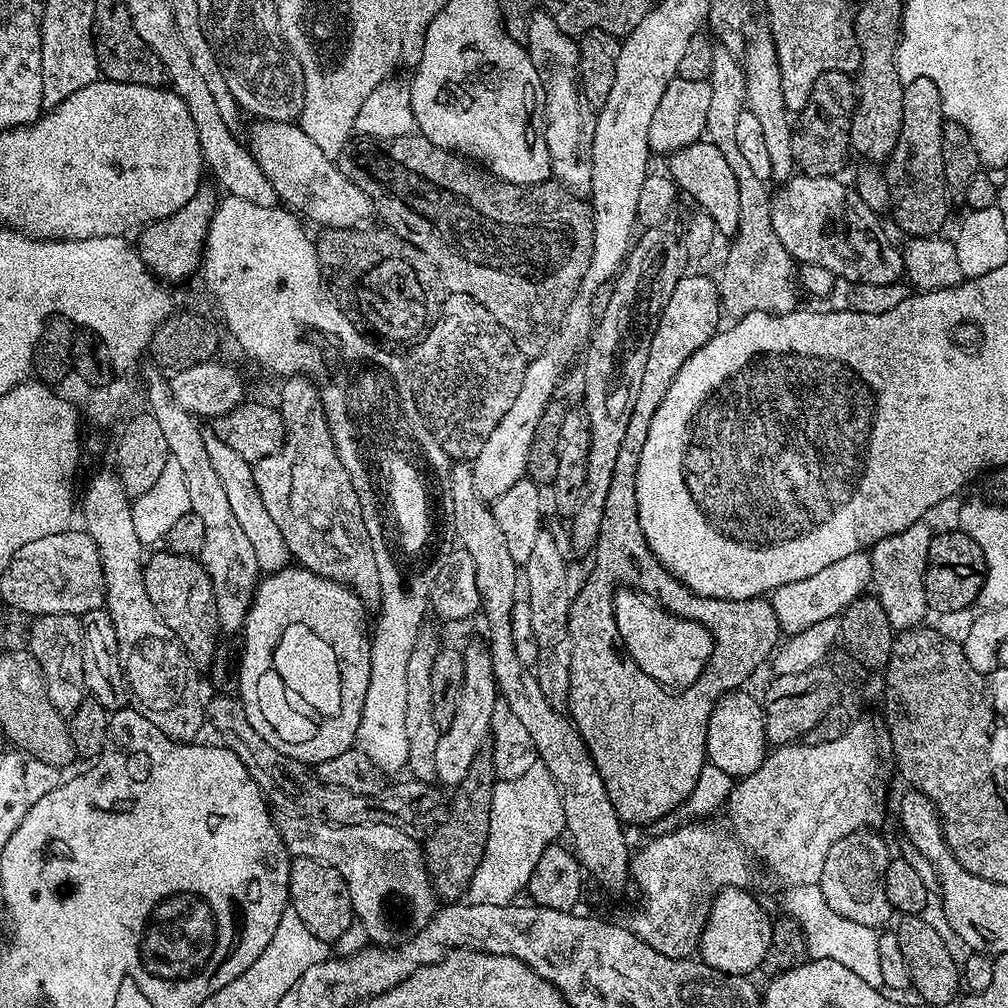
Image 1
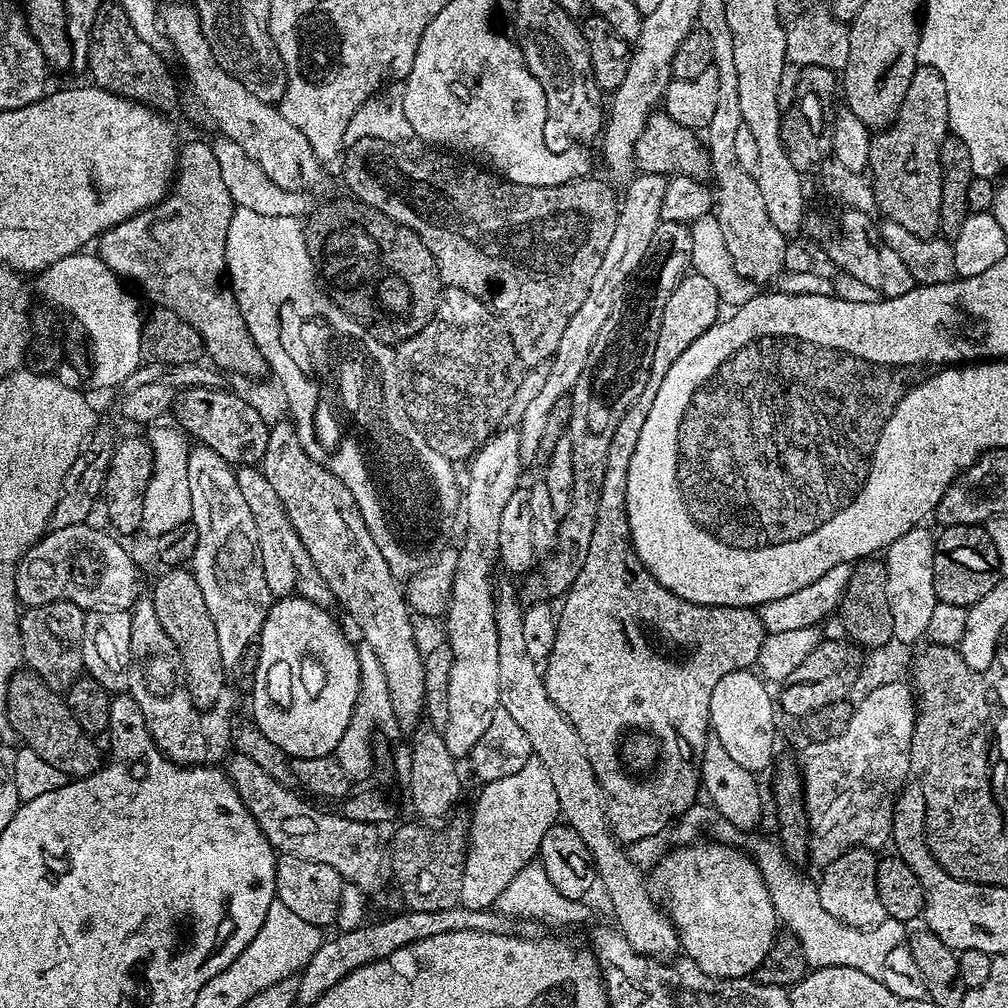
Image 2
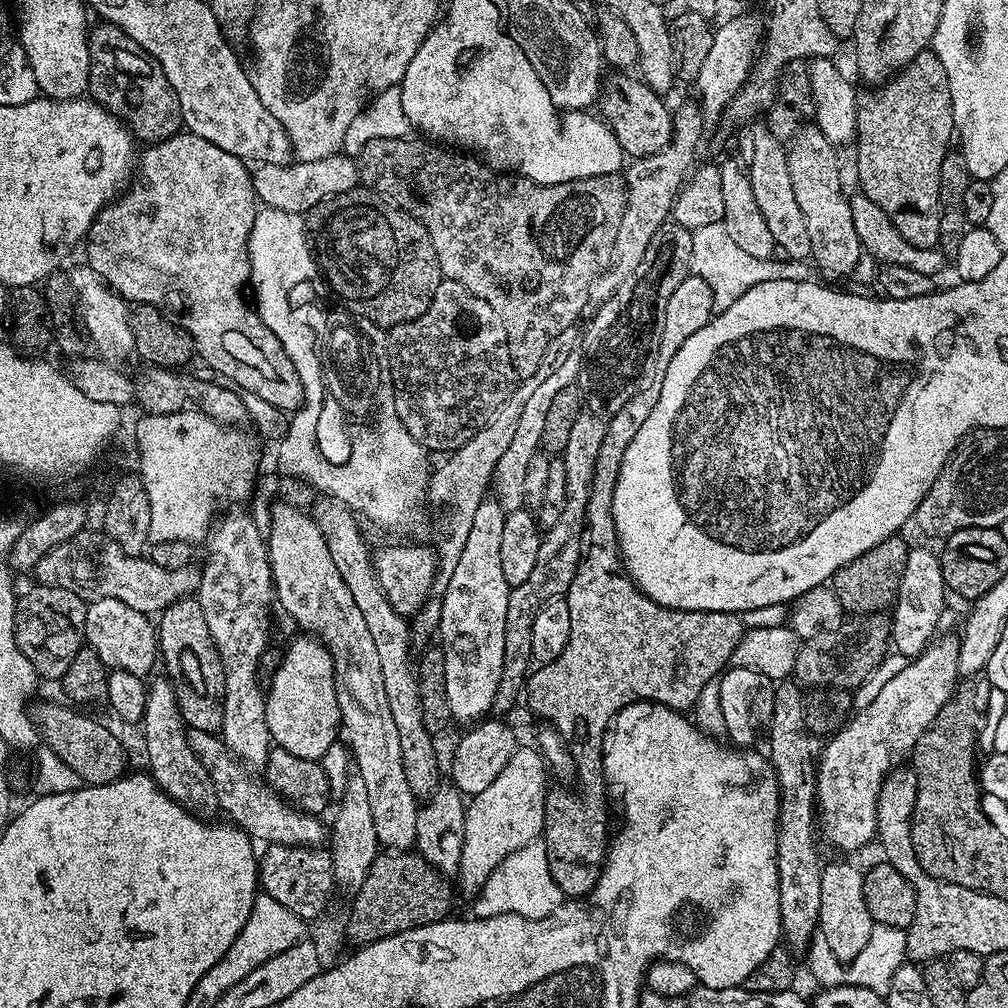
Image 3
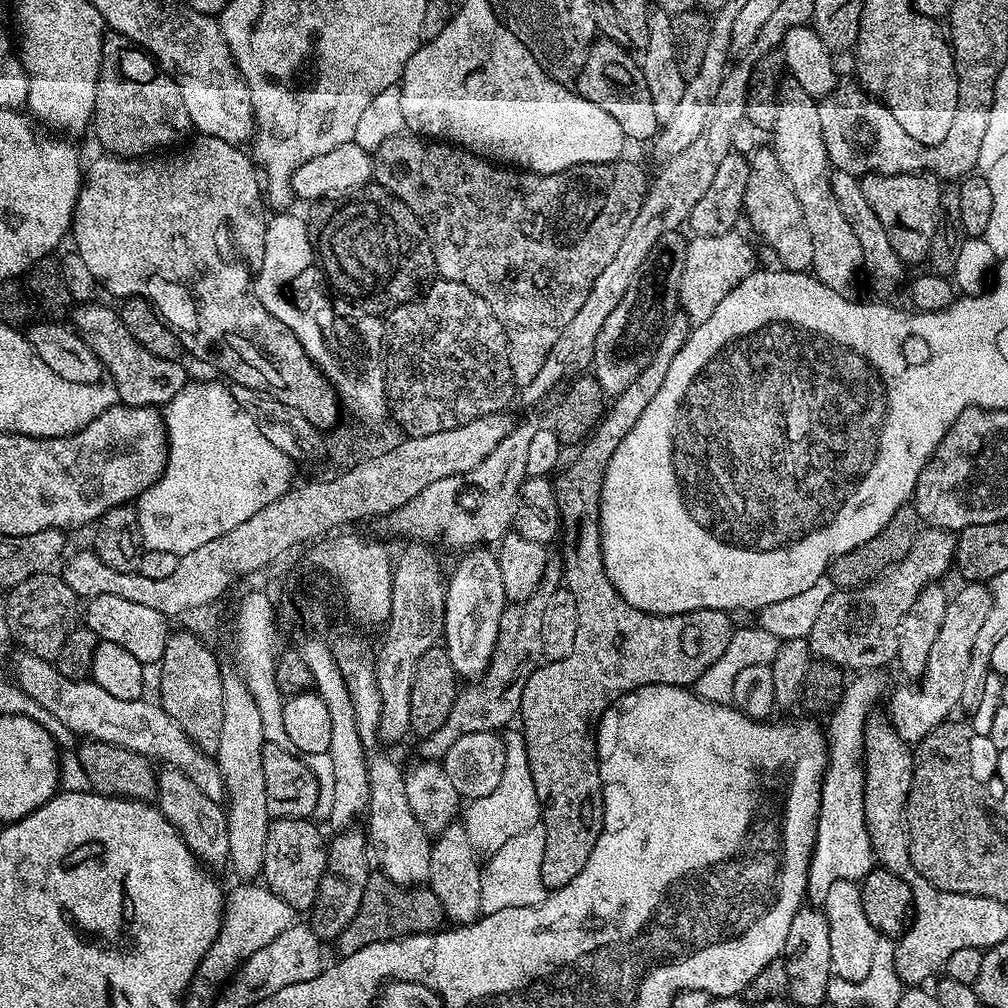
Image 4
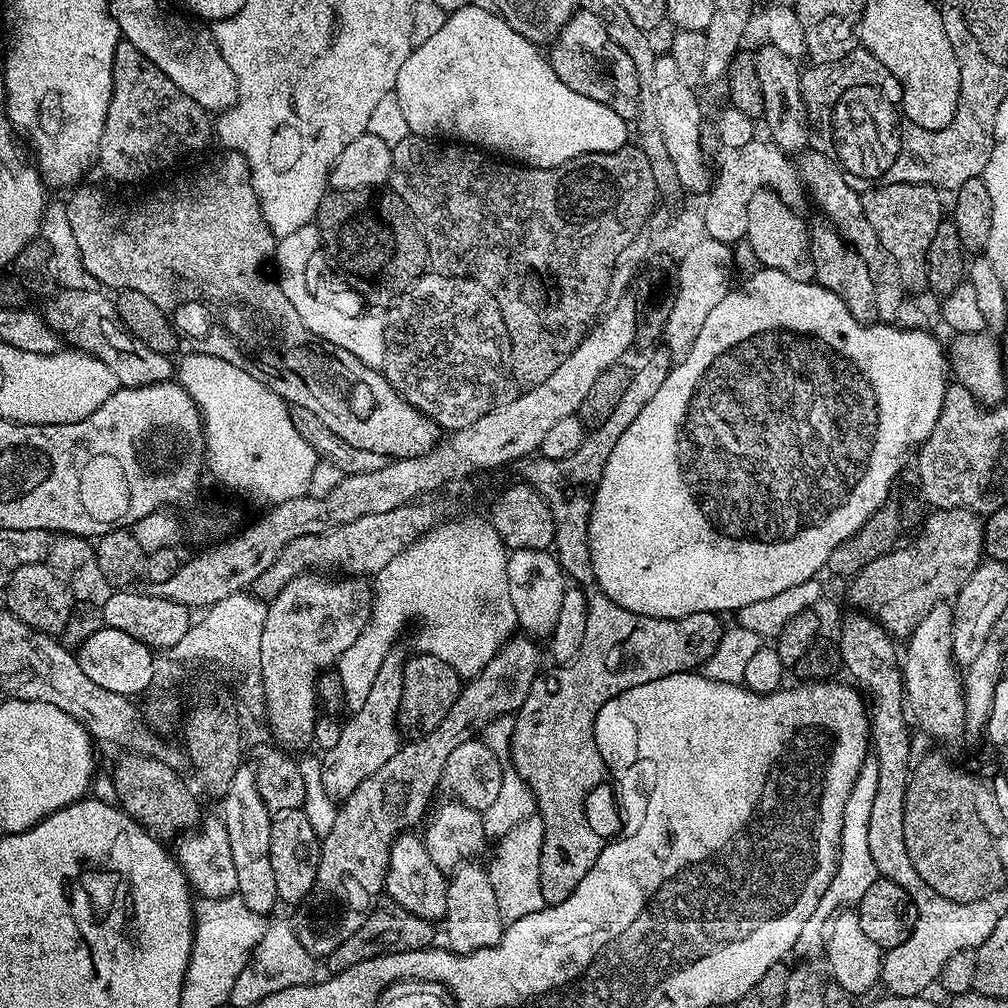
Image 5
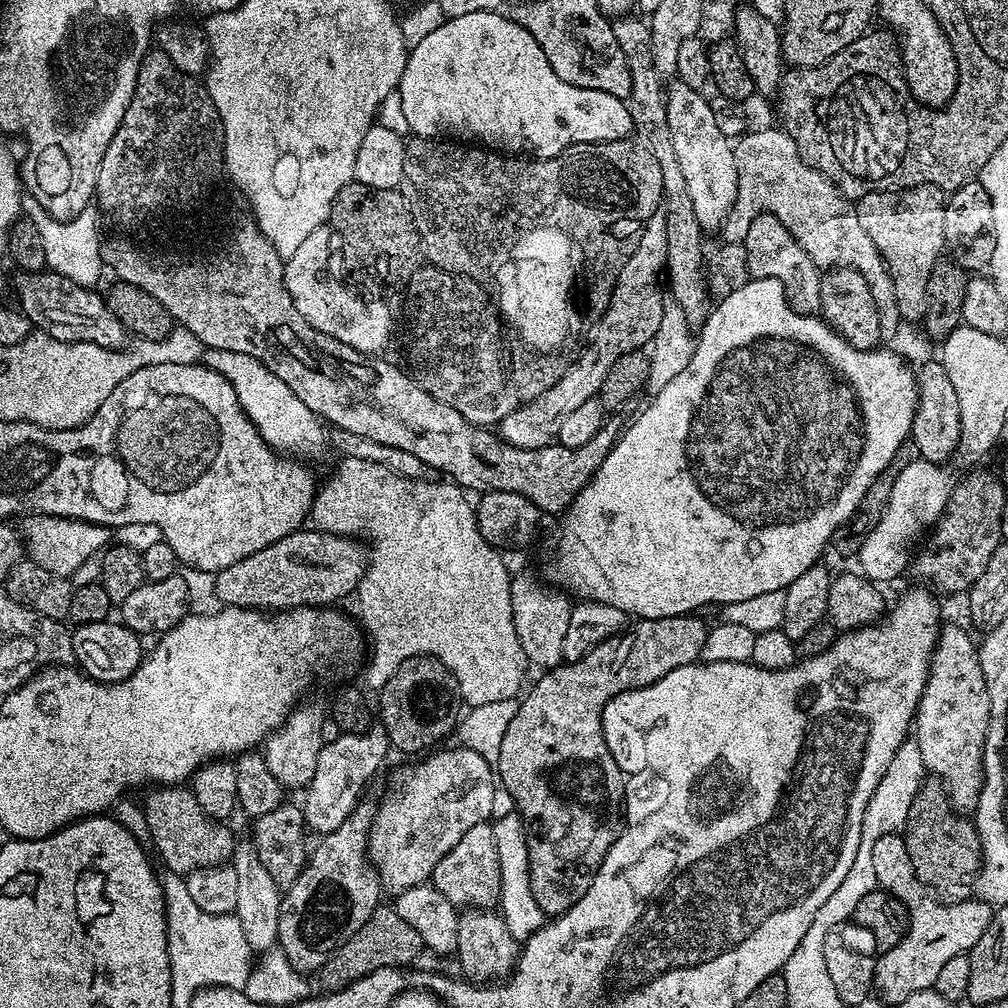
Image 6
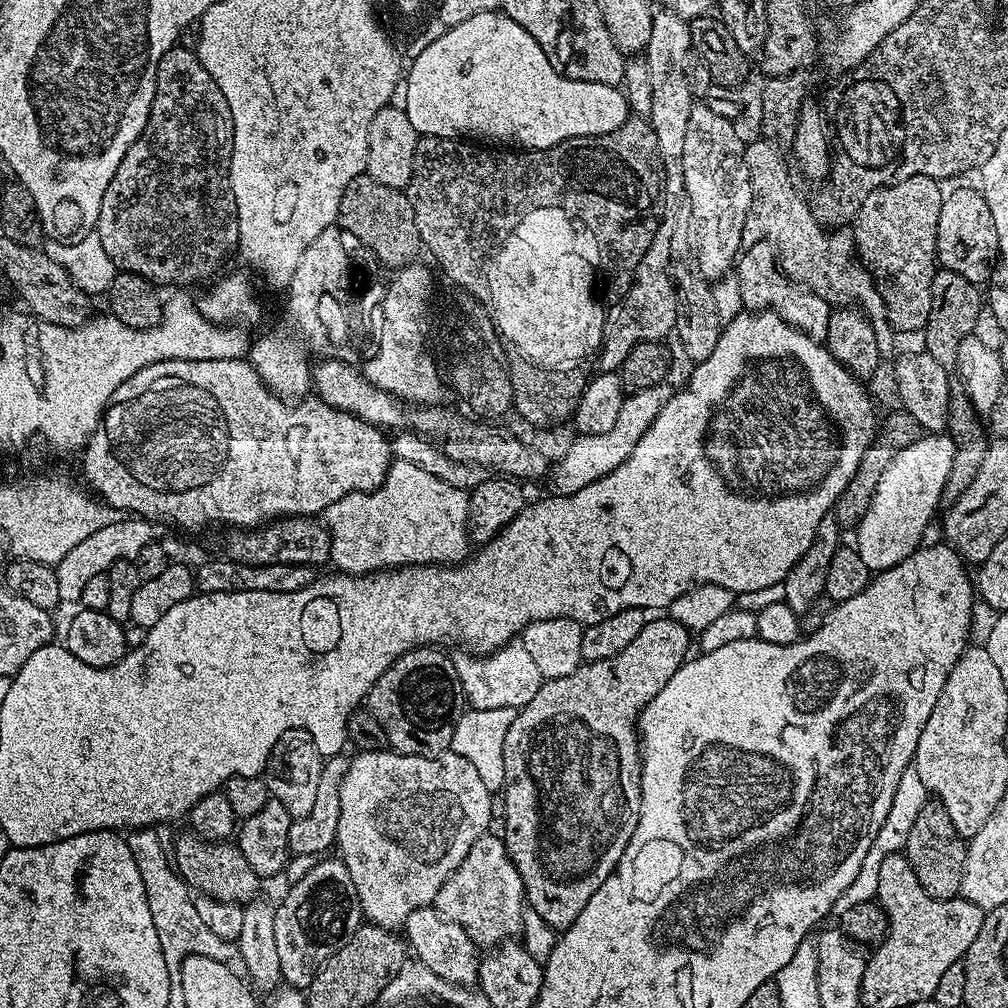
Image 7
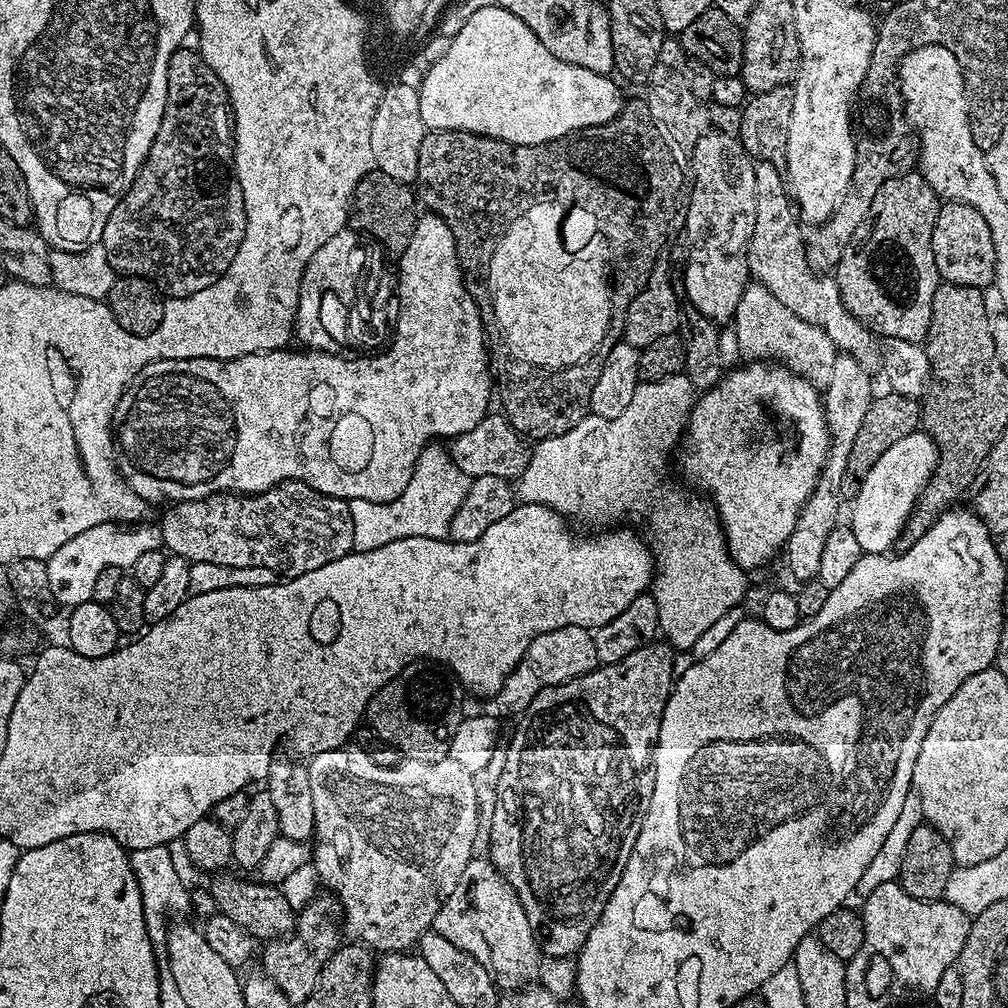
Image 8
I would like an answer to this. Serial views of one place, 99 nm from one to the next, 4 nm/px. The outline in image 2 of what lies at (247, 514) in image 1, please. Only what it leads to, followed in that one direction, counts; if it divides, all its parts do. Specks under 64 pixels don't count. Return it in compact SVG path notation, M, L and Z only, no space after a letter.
M240 466L235 473L242 498L246 498L246 506L250 506L250 515L254 517L254 530L258 530L262 574L266 574L266 586L270 586L273 597L301 596L321 606L331 605L334 597L330 586L326 586L322 574L318 574L318 566L306 554L306 546L298 538L298 530L294 530L278 494L274 494L274 486L270 486L259 467Z

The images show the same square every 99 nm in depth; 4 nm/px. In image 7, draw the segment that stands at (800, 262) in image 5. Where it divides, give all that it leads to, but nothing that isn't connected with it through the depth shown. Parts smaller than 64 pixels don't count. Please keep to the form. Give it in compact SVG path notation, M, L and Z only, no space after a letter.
M767 240L749 243L739 253L734 265L734 275L738 280L738 286L741 287L741 302L745 309L777 312L787 324L794 326L799 332L804 332L810 338L821 342L827 341L830 315L828 301L789 280L780 271L773 244L768 243Z

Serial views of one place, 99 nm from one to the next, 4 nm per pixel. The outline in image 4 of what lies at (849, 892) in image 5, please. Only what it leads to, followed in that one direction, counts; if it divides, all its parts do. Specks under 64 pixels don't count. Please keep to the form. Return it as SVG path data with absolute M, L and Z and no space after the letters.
M883 671L862 672L845 683L844 692L827 717L826 735L829 742L828 767L820 783L820 809L816 815L816 845L808 867L808 895L813 905L823 905L826 893L834 882L863 880L874 867L872 843L866 830L864 813L864 726L868 723L876 695L884 688Z

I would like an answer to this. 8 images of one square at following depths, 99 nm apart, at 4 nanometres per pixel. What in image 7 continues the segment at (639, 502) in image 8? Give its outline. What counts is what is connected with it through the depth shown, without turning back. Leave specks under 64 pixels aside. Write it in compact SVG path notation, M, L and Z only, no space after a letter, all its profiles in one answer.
M668 386L633 391L622 406L622 414L618 414L618 422L614 426L614 430L593 436L577 435L575 437L577 440L561 454L560 461L557 464L555 461L555 491L560 494L577 492L582 490L582 486L590 486L592 482L598 482L598 478L602 478L613 472L618 466L622 466L622 462L626 462L626 458L632 455L634 446L644 437L646 430L652 425L664 403L671 398L672 393L673 389Z

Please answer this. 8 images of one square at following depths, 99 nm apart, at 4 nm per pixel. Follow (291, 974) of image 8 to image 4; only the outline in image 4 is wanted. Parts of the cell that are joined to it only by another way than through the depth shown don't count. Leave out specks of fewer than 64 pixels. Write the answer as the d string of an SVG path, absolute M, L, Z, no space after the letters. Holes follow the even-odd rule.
M549 559L546 570L542 574L542 582L534 594L525 600L509 603L502 614L502 622L498 622L498 638L494 646L494 654L486 666L486 670L468 689L457 691L454 706L450 706L450 714L446 714L446 722L434 730L434 734L423 737L419 741L421 757L424 760L443 761L446 750L462 738L462 734L471 732L499 733L507 729L508 724L517 719L522 706L522 690L526 690L526 682L530 674L540 667L544 660L542 650L542 618L546 614L546 602L550 602L550 594L562 586L564 569L561 561ZM344 830L339 834L331 837L330 843L327 845L328 849L328 865L322 874L322 882L318 886L318 894L316 901L311 906L310 927L314 930L314 934L322 942L335 942L342 930L346 930L346 926L354 918L354 914L358 914L358 906L362 906L362 890L366 890L366 882L370 875L370 867L368 868L368 860L370 864L370 856L366 851L366 836L363 831L356 832L357 830Z

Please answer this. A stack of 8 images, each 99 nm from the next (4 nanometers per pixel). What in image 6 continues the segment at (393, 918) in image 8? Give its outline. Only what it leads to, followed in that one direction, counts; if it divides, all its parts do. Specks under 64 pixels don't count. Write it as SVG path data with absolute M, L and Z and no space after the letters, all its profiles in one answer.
M455 746L456 748L448 748L445 752L441 750L433 751L431 754L425 755L421 764L416 764L413 768L408 768L396 780L396 785L389 790L388 796L384 796L374 808L372 818L372 829L368 832L368 851L366 853L375 868L377 876L380 877L380 883L385 889L388 888L392 894L399 894L410 890L414 886L431 881L434 866L438 866L438 862L442 862L442 858L446 858L446 854L450 854L450 850L454 848L462 838L462 834L466 834L466 830L470 830L470 826L478 826L493 819L492 811L494 810L494 798L498 794L498 780L494 775L493 765L486 762L486 758L482 758L482 754L478 754L474 750L463 746Z

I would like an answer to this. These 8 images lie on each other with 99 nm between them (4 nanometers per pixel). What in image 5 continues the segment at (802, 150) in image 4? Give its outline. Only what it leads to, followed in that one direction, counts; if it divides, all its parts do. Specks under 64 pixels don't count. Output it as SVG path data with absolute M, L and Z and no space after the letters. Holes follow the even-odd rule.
M765 43L764 48L755 49L754 70L758 70L758 83L762 86L764 115L762 124L768 127L771 143L777 144L786 153L796 154L810 144L810 121L804 95L800 89L801 65L793 57L782 54L773 44ZM827 222L812 224L808 249L812 255L812 274L815 283L821 284L826 290L830 290L842 298L846 310L859 324L875 324L880 320L878 310L878 298L874 278L868 273L868 267L863 258L857 253L851 244L846 243L836 232L836 229Z

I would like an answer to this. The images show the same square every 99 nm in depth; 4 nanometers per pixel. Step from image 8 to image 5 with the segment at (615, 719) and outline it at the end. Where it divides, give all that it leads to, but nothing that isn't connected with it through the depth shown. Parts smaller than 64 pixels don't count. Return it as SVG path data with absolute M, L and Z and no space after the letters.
M592 590L587 593L588 613L586 614L586 630L582 634L582 642L578 654L572 659L570 664L561 664L552 666L552 669L541 671L536 677L536 681L532 684L530 694L526 694L526 702L522 702L519 712L515 713L516 725L514 726L514 738L512 739L512 754L510 757L511 767L516 767L516 772L529 784L530 795L536 799L536 812L545 826L545 836L542 838L541 848L541 890L542 898L545 905L551 906L562 902L566 897L578 886L578 882L582 882L582 878L586 878L588 867L595 864L598 854L602 854L605 844L613 839L618 832L618 801L616 793L606 783L609 779L608 768L604 765L602 754L596 745L596 719L598 718L598 710L602 710L602 706L606 706L606 702L610 702L610 698L620 696L626 690L630 690L634 686L642 686L646 682L654 682L658 678L666 678L675 672L691 672L699 669L706 662L706 658L710 658L710 654L714 654L714 650L720 641L720 633L722 631L721 617L715 612L699 612L698 614L690 614L682 618L674 618L667 620L666 618L654 618L653 616L639 616L630 610L626 610L622 606L618 606L613 600L602 591Z

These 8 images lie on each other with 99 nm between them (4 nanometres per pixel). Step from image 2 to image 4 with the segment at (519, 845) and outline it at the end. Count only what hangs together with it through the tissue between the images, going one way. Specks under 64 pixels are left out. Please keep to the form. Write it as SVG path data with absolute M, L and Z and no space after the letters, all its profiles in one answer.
M520 730L512 731L505 731L502 736L506 750L506 770L502 770L502 782L498 782L498 786L490 794L471 801L467 805L469 808L465 807L462 812L466 834L480 854L491 854L500 850L510 838L529 830L542 816L540 799L534 790L534 778L530 774L530 758L526 754L524 733Z

